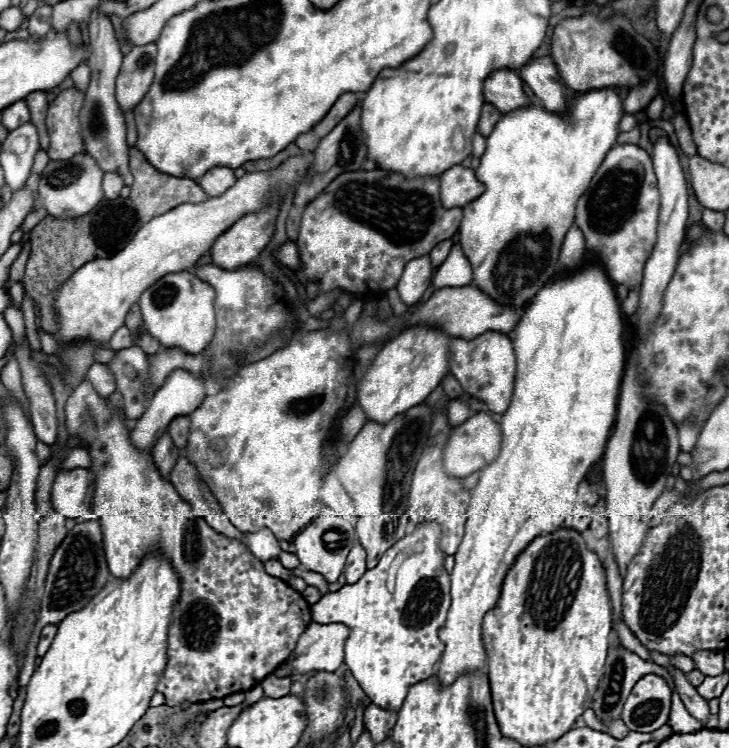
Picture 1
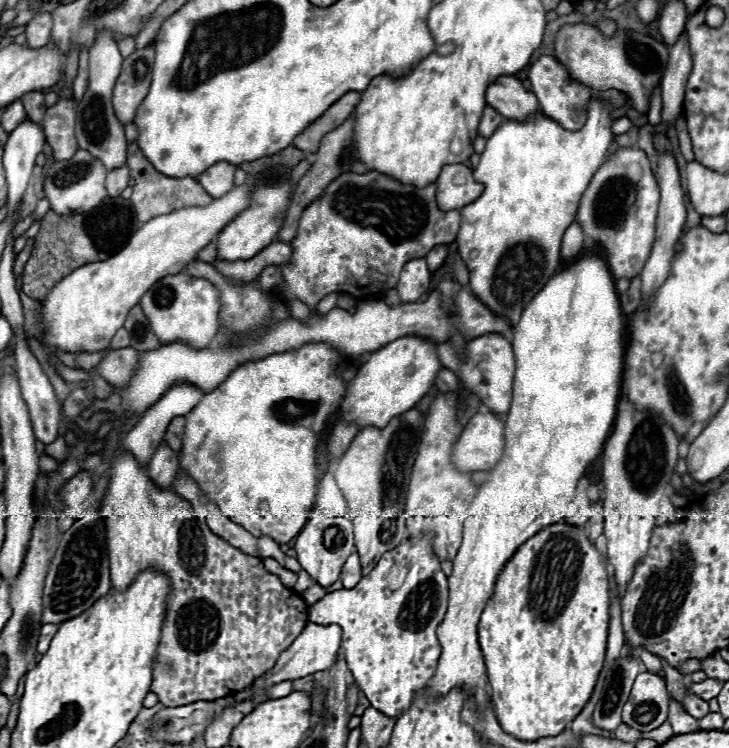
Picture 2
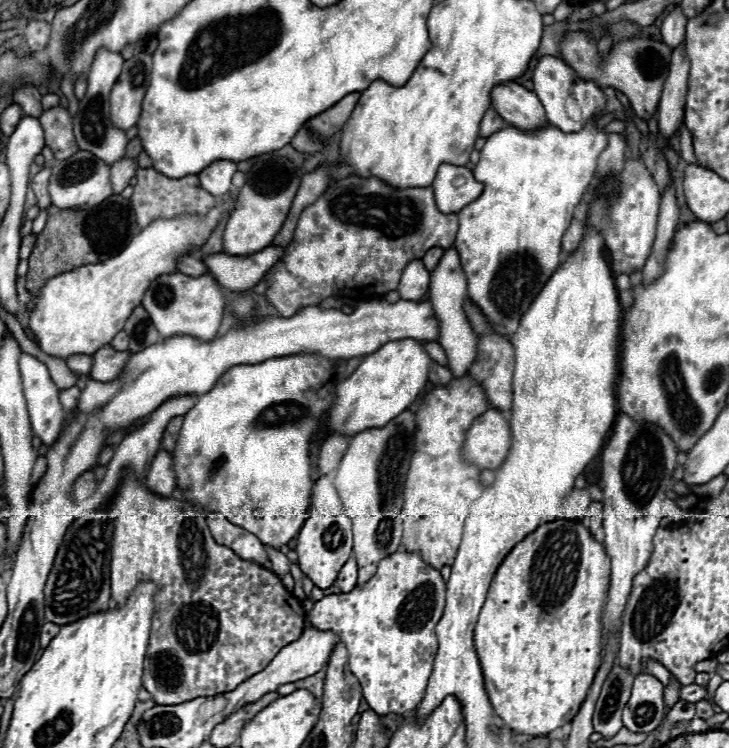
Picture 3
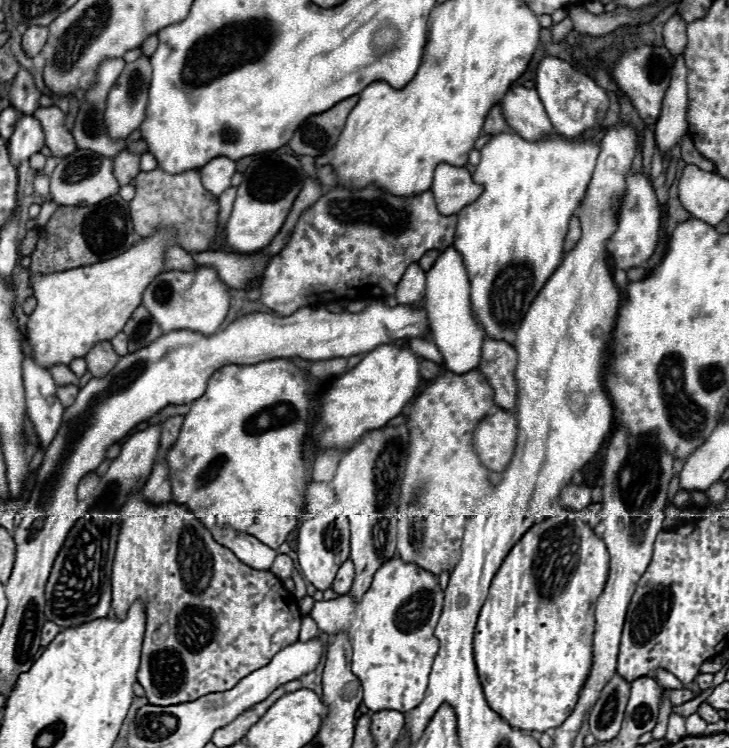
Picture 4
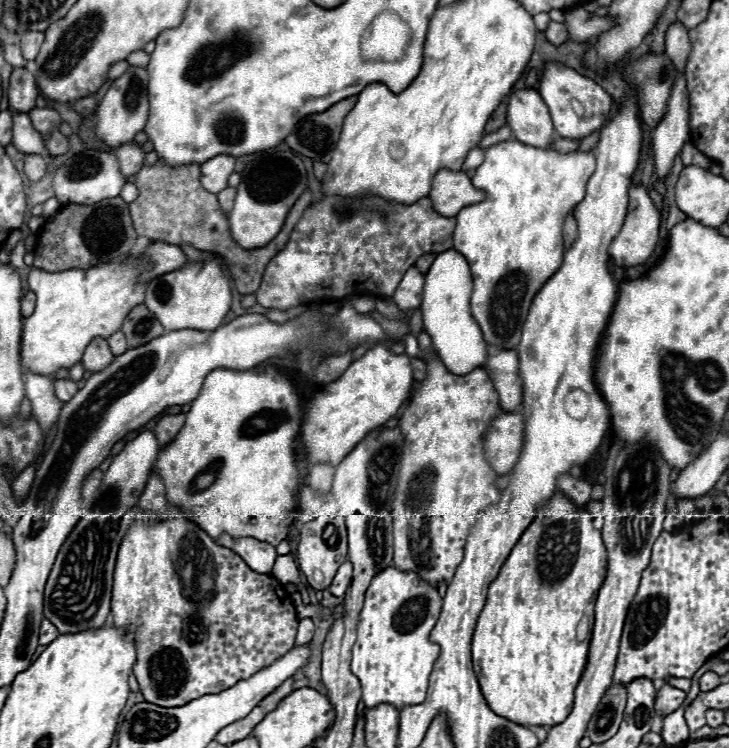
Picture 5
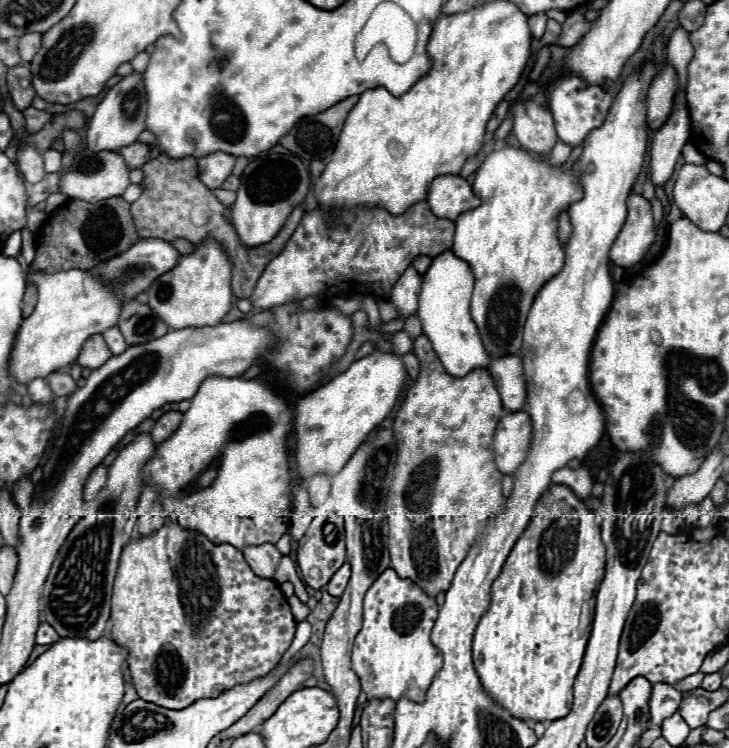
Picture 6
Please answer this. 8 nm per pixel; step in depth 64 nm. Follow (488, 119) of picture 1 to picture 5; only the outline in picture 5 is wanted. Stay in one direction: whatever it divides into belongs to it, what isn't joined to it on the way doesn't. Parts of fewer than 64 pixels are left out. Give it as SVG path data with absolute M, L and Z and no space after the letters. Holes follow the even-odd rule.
M502 102L496 110L494 110L494 114L490 116L490 120L488 120L488 124L486 124L486 134L490 134L490 132L496 132L498 128L502 128L504 124L506 124L506 102Z

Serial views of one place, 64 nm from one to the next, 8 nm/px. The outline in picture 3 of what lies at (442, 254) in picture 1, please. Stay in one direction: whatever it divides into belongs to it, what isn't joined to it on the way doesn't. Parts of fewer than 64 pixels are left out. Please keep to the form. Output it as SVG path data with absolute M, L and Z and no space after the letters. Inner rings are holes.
M430 248L430 250L424 254L424 258L422 258L422 264L426 266L426 270L434 270L442 254L444 254L442 248Z

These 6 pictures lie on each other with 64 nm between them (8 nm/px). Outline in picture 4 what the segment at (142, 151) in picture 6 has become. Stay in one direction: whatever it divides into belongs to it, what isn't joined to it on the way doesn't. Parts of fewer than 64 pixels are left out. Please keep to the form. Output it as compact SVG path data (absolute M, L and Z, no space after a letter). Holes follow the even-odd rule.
M124 148L122 152L116 154L114 158L114 174L120 182L120 186L130 184L140 172L140 154L130 152L128 148Z

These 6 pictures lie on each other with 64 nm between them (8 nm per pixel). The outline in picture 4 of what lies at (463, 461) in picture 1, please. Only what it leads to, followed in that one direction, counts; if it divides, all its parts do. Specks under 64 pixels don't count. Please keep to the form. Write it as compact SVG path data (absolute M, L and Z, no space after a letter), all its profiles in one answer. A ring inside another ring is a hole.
M496 410L474 432L474 448L482 464L492 472L504 472L516 450L516 416Z

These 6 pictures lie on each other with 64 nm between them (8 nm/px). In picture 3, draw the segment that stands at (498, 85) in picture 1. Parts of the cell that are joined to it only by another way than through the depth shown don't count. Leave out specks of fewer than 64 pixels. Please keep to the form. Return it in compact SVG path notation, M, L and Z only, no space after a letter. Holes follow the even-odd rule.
M516 82L496 86L492 90L492 106L508 124L526 132L540 130L548 124L536 92L530 92Z

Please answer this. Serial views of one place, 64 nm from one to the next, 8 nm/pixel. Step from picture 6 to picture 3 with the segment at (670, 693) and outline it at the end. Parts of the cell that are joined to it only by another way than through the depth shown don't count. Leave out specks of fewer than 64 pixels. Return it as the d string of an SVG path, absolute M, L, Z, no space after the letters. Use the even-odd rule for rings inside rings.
M690 684L690 686L682 686L680 688L680 700L686 702L698 702L706 698L706 688L698 686L698 684Z

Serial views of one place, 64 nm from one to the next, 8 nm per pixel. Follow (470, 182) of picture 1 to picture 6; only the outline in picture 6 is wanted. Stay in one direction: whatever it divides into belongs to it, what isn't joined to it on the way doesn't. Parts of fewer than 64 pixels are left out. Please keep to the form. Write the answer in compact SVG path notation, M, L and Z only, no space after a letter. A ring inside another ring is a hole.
M438 176L434 178L428 204L436 216L444 216L446 220L456 220L460 212L472 210L480 206L480 200L472 196L472 186L460 176Z

